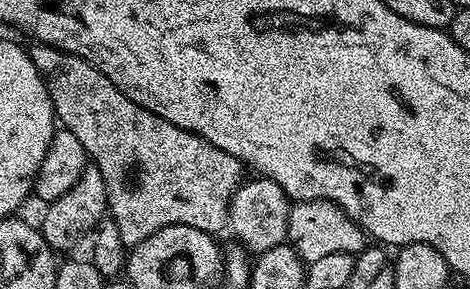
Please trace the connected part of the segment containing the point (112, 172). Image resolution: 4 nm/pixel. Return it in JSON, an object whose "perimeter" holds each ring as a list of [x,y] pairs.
{"perimeter":[[[37,42],[30,44],[29,54],[33,65],[37,65],[37,73],[41,73],[45,81],[55,118],[62,130],[77,136],[77,141],[85,145],[90,162],[101,173],[107,190],[107,210],[128,249],[145,241],[145,237],[153,237],[157,229],[169,225],[193,225],[193,229],[212,233],[219,233],[222,227],[224,230],[228,226],[231,199],[245,179],[245,168],[240,159],[225,153],[225,149],[217,149],[217,145],[201,136],[165,121],[165,117],[149,113],[149,109],[137,105],[137,101],[129,101],[129,97],[125,97],[125,93],[121,93],[105,73],[81,57]]]}

